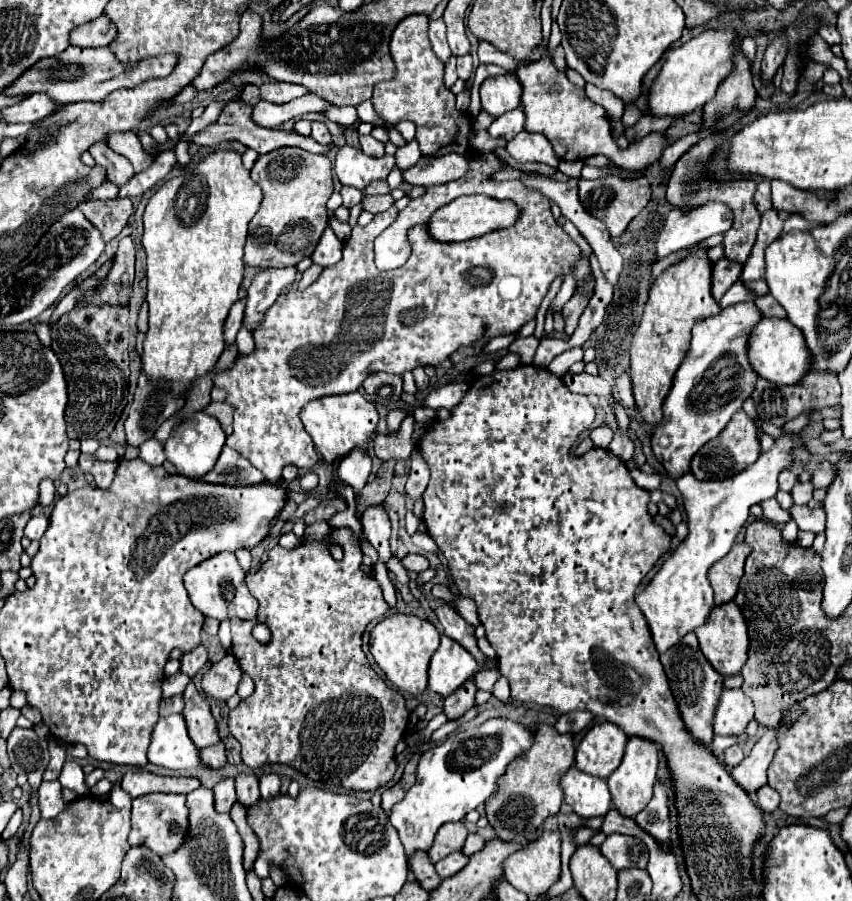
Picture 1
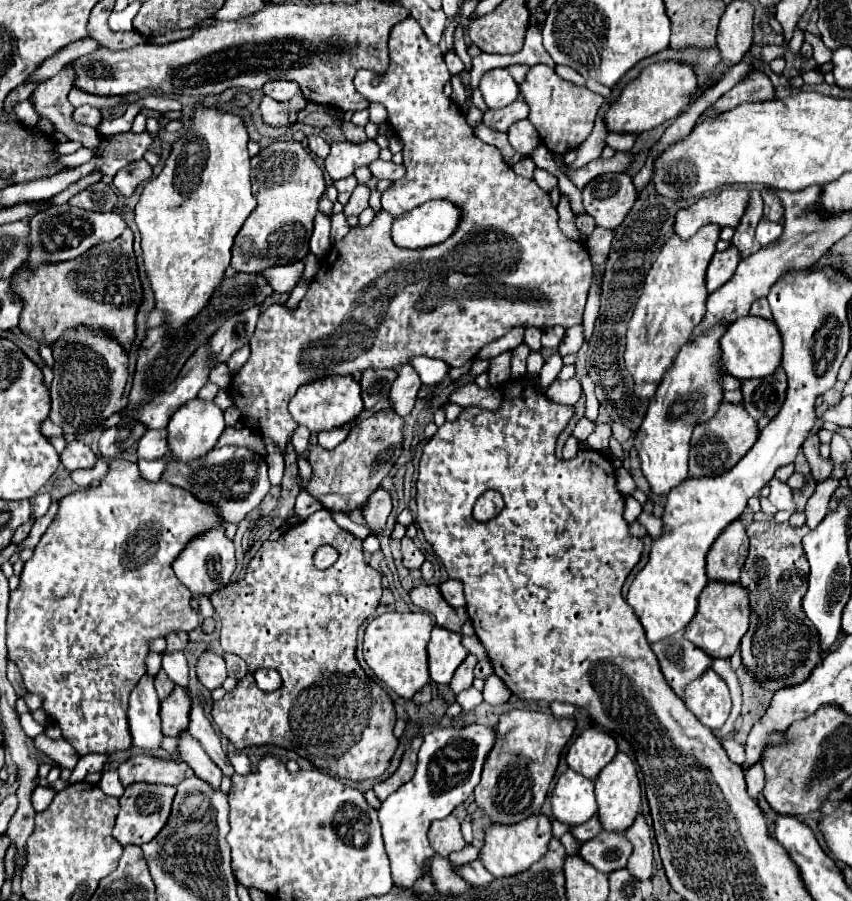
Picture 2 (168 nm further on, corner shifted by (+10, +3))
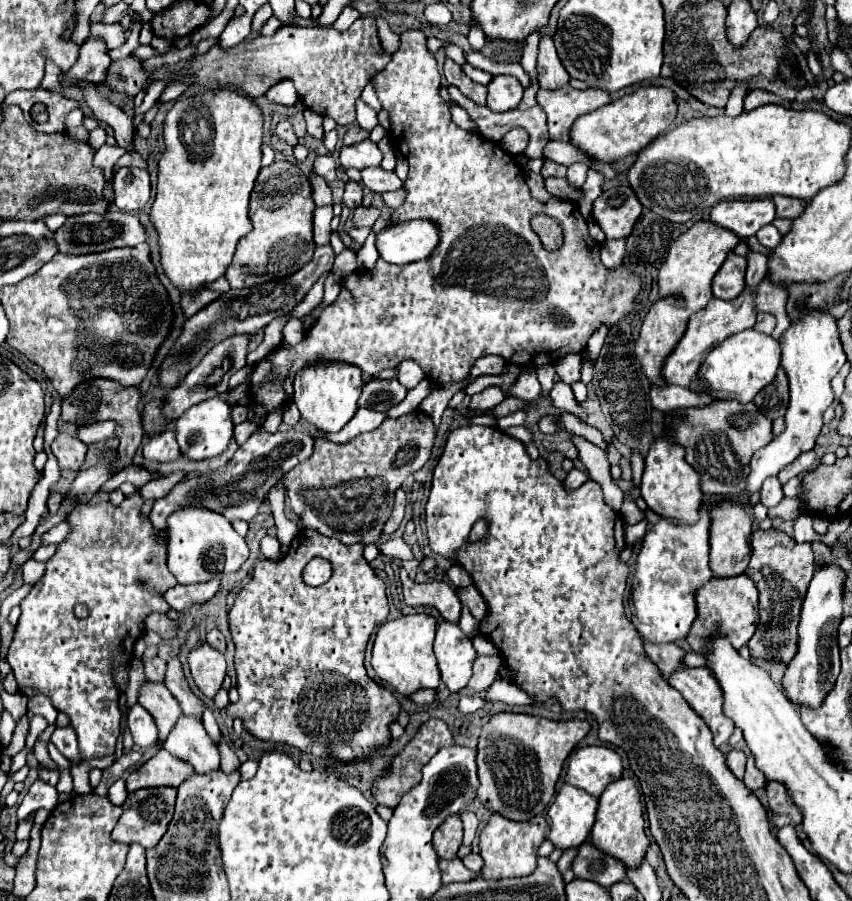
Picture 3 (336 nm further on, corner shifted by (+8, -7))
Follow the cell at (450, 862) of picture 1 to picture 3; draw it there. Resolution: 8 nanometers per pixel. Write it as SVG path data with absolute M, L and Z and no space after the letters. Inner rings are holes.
M471 852L469 856L465 856L465 858L463 858L463 864L465 864L465 866L471 870L471 872L479 874L479 872L481 872L481 868L483 868L483 858L481 858L479 854Z

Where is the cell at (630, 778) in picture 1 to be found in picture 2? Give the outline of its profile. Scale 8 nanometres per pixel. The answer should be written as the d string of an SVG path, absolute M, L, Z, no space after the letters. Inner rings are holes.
M619 752L617 758L613 758L605 770L601 770L595 780L595 796L599 804L599 818L605 830L623 832L629 824L633 824L633 818L641 812L641 784L637 778L637 768L625 752Z

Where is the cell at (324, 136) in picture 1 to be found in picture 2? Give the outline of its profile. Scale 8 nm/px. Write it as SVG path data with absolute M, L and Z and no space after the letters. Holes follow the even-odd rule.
M309 134L307 140L309 140L309 150L311 150L315 156L325 158L325 156L329 154L329 144L327 144L319 134Z

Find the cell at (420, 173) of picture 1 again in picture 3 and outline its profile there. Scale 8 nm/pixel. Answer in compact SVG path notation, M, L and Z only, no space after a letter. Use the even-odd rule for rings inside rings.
M381 166L363 168L361 176L363 176L363 180L361 180L363 186L367 186L371 192L377 192L377 194L383 194L389 190L399 190L403 186L403 182L397 178L395 172L387 172Z

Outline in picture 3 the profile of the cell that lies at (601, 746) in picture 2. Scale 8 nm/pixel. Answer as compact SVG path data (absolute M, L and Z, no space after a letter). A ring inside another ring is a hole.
M585 746L569 758L565 782L599 798L605 786L621 776L623 762L615 750L607 746Z

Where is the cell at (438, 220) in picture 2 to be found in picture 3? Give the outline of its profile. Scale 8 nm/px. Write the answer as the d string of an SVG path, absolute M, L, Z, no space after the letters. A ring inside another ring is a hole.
M411 220L391 224L377 232L377 252L389 264L417 262L435 250L439 244L439 228L429 220Z

